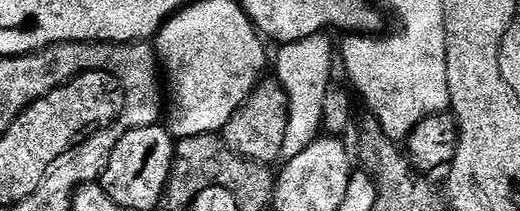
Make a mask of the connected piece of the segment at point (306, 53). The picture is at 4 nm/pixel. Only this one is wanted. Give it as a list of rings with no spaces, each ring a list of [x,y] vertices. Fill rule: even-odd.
[[[326,34],[312,35],[300,39],[299,42],[284,43],[278,49],[275,63],[281,83],[289,97],[289,115],[287,134],[283,139],[284,160],[290,160],[314,143],[320,136],[324,123],[322,121],[323,102],[327,89],[333,85],[331,71],[335,49],[331,47]],[[333,53],[333,59],[331,57]]]

